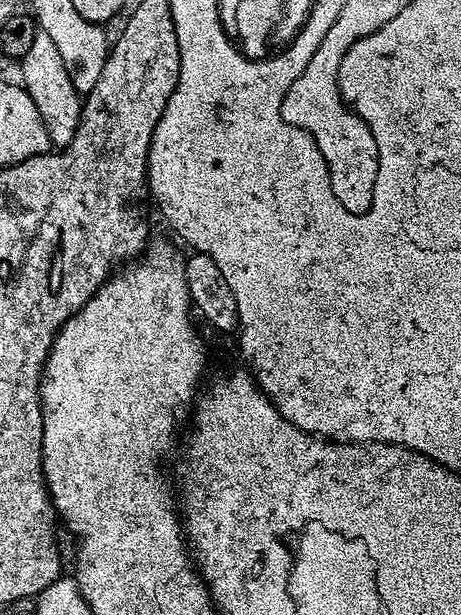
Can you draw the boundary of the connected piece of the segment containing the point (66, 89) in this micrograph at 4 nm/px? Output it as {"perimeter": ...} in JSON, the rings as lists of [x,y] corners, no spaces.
{"perimeter":[[[43,31],[35,34],[35,42],[31,42],[31,50],[21,57],[20,83],[27,94],[31,94],[31,102],[35,102],[35,110],[39,110],[39,118],[47,126],[49,143],[53,146],[64,146],[75,138],[75,130],[81,121],[82,97],[72,84],[71,75],[67,72],[67,66],[63,64],[62,55],[58,47],[51,42],[51,38]]]}

